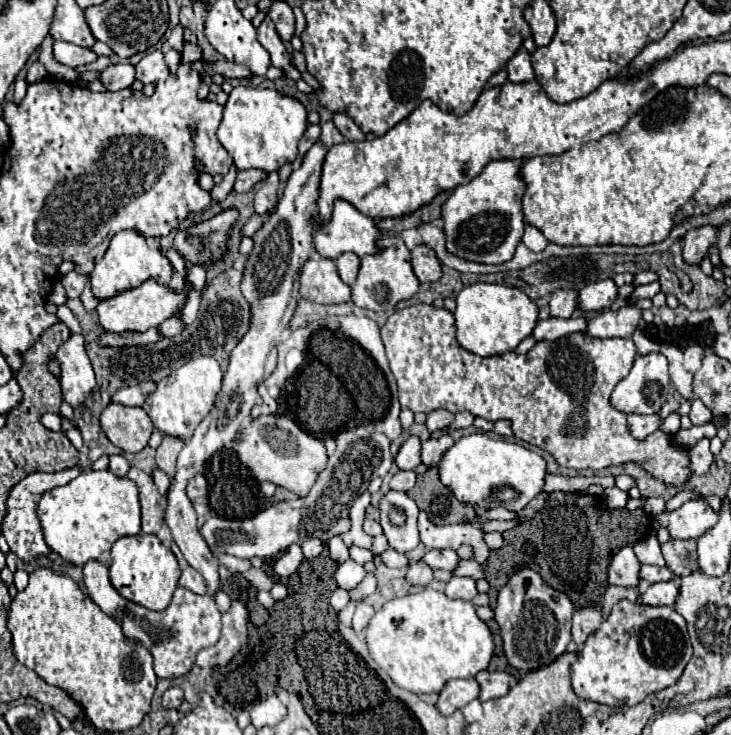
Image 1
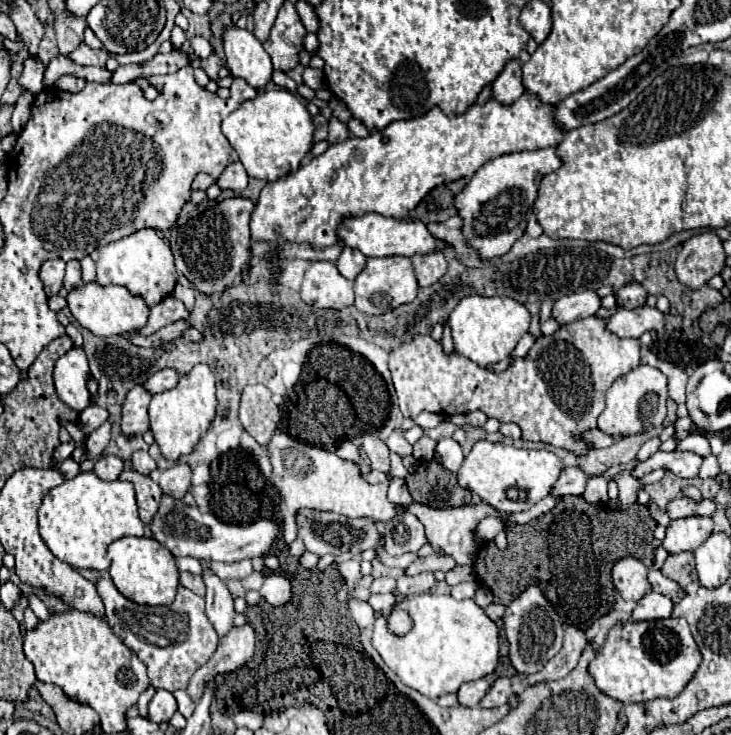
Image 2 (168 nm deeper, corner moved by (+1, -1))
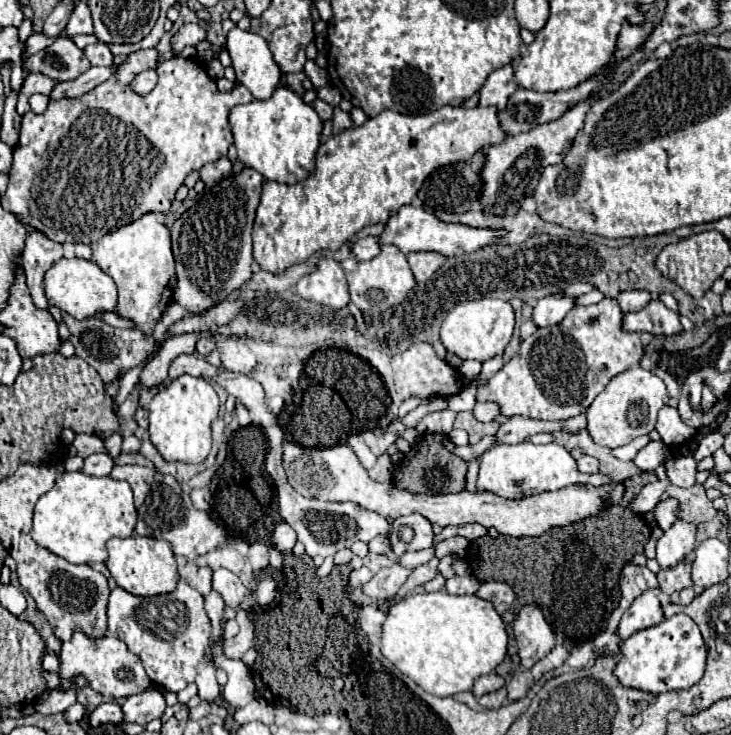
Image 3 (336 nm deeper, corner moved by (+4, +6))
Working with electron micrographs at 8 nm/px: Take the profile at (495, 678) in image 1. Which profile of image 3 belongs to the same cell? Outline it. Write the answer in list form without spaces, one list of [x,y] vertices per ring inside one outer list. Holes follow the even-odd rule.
[[[498,689],[496,693],[488,693],[488,695],[482,695],[478,699],[478,703],[484,707],[484,709],[498,709],[502,707],[506,701],[506,689]]]

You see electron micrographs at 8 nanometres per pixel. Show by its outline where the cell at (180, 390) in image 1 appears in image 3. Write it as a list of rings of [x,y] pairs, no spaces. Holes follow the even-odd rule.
[[[182,375],[182,377],[174,379],[168,389],[162,389],[160,393],[156,393],[156,397],[152,399],[152,403],[148,407],[148,413],[150,413],[150,425],[148,425],[150,441],[160,451],[164,461],[182,461],[188,465],[196,465],[208,457],[208,453],[212,449],[210,425],[218,417],[218,395],[206,379],[192,377],[192,375]]]

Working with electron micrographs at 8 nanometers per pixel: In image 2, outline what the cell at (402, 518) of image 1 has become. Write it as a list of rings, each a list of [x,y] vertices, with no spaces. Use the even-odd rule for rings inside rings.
[[[403,512],[385,524],[385,550],[391,556],[401,556],[405,552],[417,552],[425,544],[423,524],[411,514]]]

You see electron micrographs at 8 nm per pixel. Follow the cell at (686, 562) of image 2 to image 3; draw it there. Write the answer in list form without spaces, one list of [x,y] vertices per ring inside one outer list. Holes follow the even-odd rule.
[[[682,561],[676,569],[666,569],[658,573],[658,581],[660,581],[660,589],[666,595],[672,595],[680,589],[692,587],[692,579],[690,579],[690,561]]]

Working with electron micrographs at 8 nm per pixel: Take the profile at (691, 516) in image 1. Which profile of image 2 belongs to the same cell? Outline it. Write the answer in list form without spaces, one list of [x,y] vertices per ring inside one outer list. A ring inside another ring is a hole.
[[[691,516],[691,518],[677,518],[671,520],[667,526],[667,536],[663,540],[663,548],[669,554],[677,552],[687,552],[695,550],[707,536],[713,532],[713,520],[703,518],[703,516]]]

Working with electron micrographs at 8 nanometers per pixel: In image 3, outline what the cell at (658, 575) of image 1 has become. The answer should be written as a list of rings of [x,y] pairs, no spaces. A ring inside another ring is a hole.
[[[682,589],[680,593],[674,593],[674,595],[670,597],[670,601],[676,603],[676,605],[688,605],[696,595],[698,595],[696,589]]]

